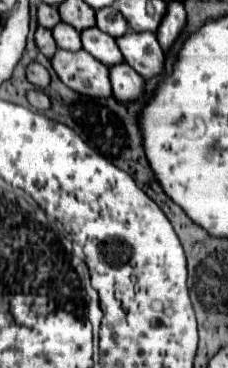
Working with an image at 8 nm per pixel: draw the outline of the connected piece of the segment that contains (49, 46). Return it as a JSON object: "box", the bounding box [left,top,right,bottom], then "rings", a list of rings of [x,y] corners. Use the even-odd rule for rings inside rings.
{"box":[34,27,58,59],"rings":[[[38,27],[38,31],[36,31],[36,35],[34,35],[34,39],[36,39],[36,45],[38,45],[38,49],[50,59],[50,57],[54,57],[54,53],[56,53],[56,49],[58,49],[58,45],[56,45],[56,41],[54,41],[54,37],[52,37],[52,33],[48,31],[48,29],[44,29],[44,27]]]}

